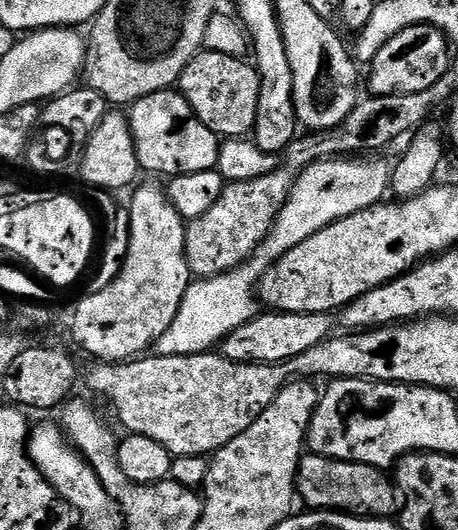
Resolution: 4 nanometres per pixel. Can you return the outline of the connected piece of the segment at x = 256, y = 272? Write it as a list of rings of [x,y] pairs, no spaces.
[[[325,158],[305,168],[297,176],[270,234],[260,241],[253,256],[225,276],[209,276],[189,284],[182,306],[174,322],[170,322],[170,330],[156,340],[155,355],[189,356],[213,351],[234,330],[253,320],[258,315],[258,285],[277,260],[294,250],[298,242],[306,242],[306,238],[318,234],[318,230],[385,199],[392,170],[389,161],[376,159],[380,158]]]

